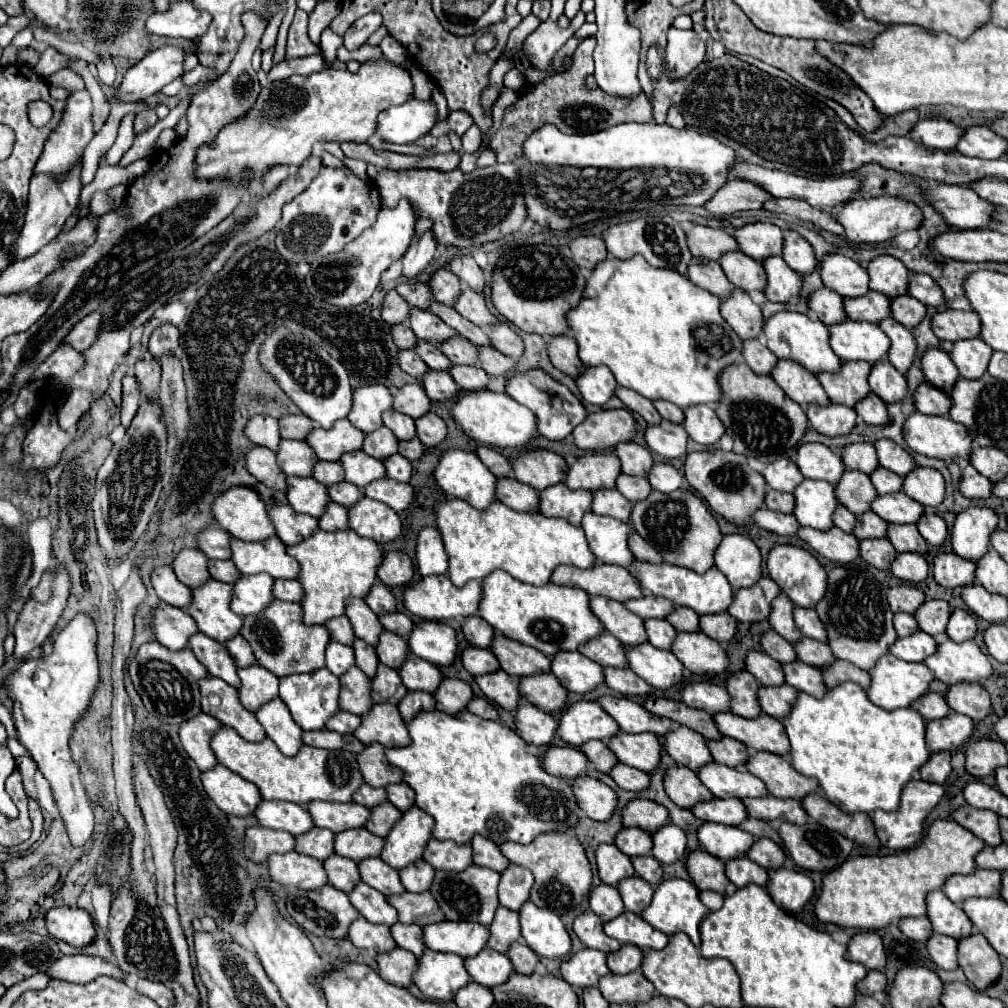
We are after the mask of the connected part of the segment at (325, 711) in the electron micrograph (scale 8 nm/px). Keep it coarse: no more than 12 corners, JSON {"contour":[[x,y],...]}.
{"contour":[[328,669],[280,679],[280,699],[304,731],[338,713]]}

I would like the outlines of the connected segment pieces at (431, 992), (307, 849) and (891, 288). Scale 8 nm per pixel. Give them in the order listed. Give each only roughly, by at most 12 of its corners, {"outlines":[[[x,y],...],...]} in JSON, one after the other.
{"outlines":[[[424,949],[416,987],[452,1001],[470,983],[462,957]],[[312,827],[296,837],[296,853],[324,861],[334,853],[334,833]],[[890,255],[868,267],[870,289],[886,297],[906,295],[908,269]]]}

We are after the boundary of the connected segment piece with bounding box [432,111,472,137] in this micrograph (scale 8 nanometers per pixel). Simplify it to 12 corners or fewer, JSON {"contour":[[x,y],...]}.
{"contour":[[452,111],[448,121],[432,129],[442,137],[448,129],[464,135],[472,117],[466,111]]}

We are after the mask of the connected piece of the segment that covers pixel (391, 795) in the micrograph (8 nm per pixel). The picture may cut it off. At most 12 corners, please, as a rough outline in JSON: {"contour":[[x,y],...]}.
{"contour":[[406,783],[386,785],[388,801],[400,811],[414,805],[414,791]]}

